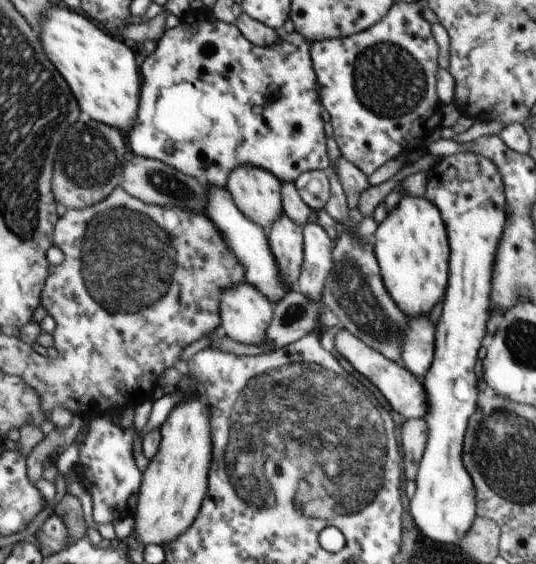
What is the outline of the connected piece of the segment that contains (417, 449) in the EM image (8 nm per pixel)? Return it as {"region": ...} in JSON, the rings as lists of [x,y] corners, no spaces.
{"region":[[[424,418],[407,419],[401,428],[402,469],[407,480],[414,480],[416,477],[428,438],[427,430]]]}

